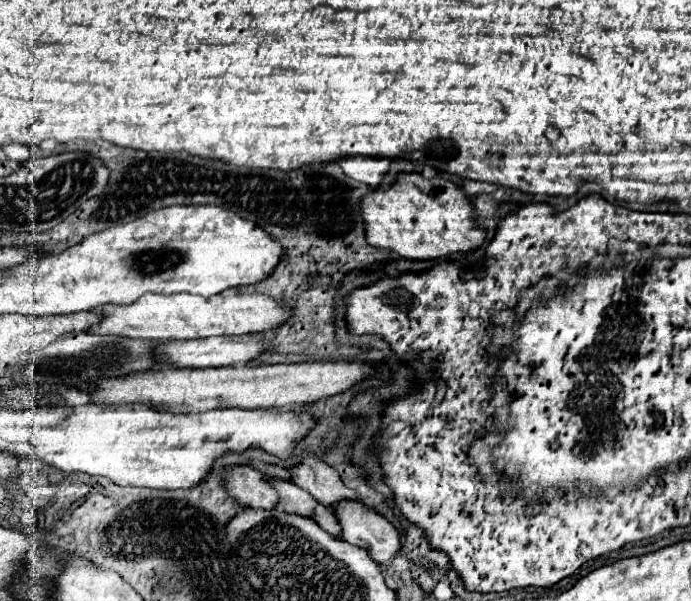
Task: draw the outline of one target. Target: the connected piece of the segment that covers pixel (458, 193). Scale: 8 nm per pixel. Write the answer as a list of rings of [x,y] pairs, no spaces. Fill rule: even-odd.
[[[397,173],[397,179],[387,187],[377,187],[359,199],[359,207],[365,221],[365,237],[367,243],[381,249],[397,251],[401,257],[407,259],[439,259],[457,251],[469,251],[483,243],[485,233],[475,225],[471,203],[467,201],[465,193],[449,179],[435,175],[431,179],[423,177],[421,173]]]

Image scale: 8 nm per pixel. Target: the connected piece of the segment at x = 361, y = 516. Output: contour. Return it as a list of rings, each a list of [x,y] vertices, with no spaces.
[[[341,499],[335,503],[333,513],[341,525],[341,537],[347,543],[369,549],[369,555],[379,565],[395,557],[399,549],[399,533],[375,509],[361,501]]]

